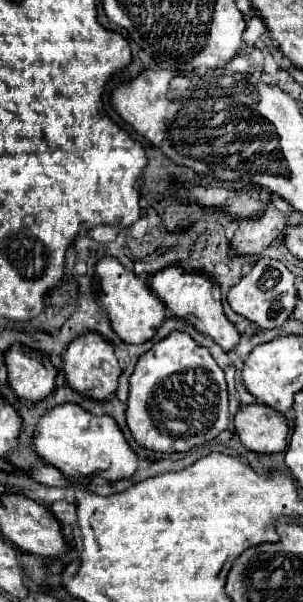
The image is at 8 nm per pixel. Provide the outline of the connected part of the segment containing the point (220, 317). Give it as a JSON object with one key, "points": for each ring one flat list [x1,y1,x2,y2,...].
{"points":[[169,265,169,267,165,267,153,275,151,289,159,295,159,299,165,303,165,307,169,311,173,311,173,315,191,323,199,333,209,335,217,345,223,347,223,351,237,347,239,331,235,329,235,325,227,319,227,315,223,311,221,295,219,295,219,283,215,279,211,279,205,273,185,273,183,267]]}

